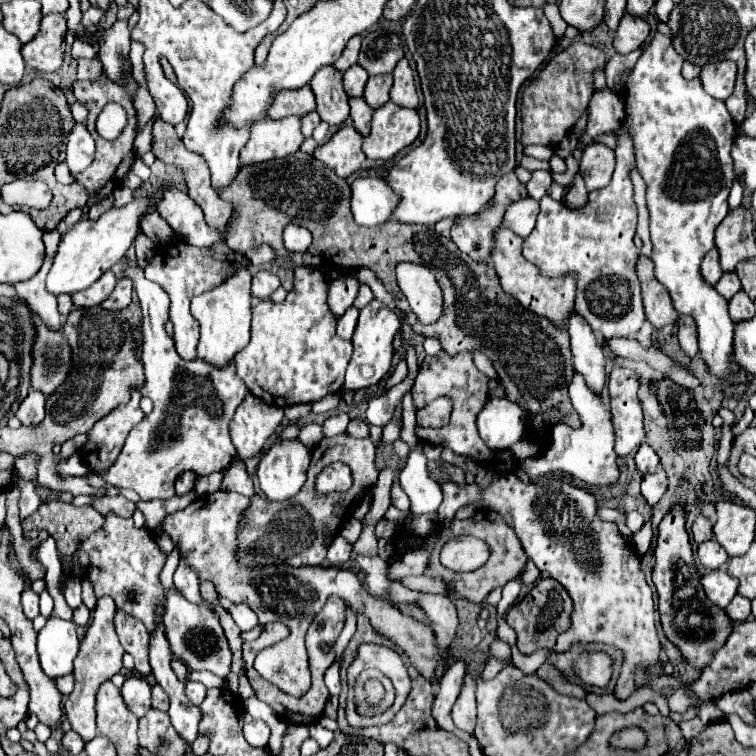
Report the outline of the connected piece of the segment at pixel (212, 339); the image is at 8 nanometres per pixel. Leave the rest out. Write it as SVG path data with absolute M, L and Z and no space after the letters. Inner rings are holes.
M234 263L234 273L214 287L212 291L192 299L192 315L200 323L198 359L222 367L250 341L250 319L252 319L252 297L250 297L252 275L242 263Z

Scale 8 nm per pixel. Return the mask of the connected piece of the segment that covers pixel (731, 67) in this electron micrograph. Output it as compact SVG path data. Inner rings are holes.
M718 61L718 63L710 63L702 69L700 81L704 85L704 91L720 101L726 101L732 91L734 91L734 83L736 83L736 63L732 61Z

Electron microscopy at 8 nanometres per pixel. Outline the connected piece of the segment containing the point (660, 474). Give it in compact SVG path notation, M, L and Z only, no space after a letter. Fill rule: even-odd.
M662 469L652 475L644 475L642 497L648 501L648 505L656 505L660 501L660 497L666 493L666 485L668 485L668 477Z

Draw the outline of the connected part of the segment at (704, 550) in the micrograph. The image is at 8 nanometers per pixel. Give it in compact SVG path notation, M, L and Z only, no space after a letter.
M710 539L698 545L698 559L706 569L718 569L728 561L728 555L714 539Z

